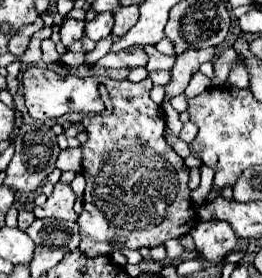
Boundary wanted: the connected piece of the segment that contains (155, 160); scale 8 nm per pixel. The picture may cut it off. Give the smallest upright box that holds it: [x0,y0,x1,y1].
[77,77,195,259]

